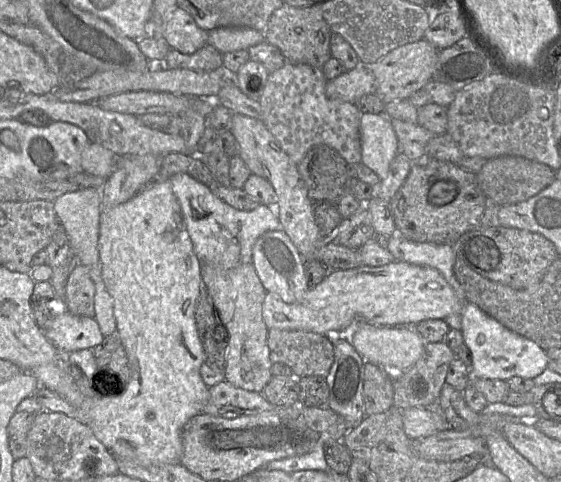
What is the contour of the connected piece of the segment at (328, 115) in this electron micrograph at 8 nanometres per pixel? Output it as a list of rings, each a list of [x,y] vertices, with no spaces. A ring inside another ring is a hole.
[[[289,62],[268,75],[267,83],[259,100],[263,123],[273,134],[280,148],[296,165],[311,147],[319,144],[336,149],[347,163],[362,162],[360,124],[363,113],[353,103],[328,98],[325,93],[327,81],[321,69],[307,64]]]

